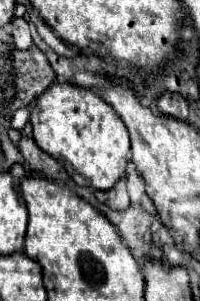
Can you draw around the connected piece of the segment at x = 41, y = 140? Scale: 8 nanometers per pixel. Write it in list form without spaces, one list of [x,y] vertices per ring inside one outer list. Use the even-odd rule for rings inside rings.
[[[53,83],[35,101],[31,109],[31,125],[39,149],[57,159],[77,185],[107,191],[125,175],[129,163],[127,127],[111,105],[95,91],[73,83]],[[77,175],[83,179],[77,179]]]

